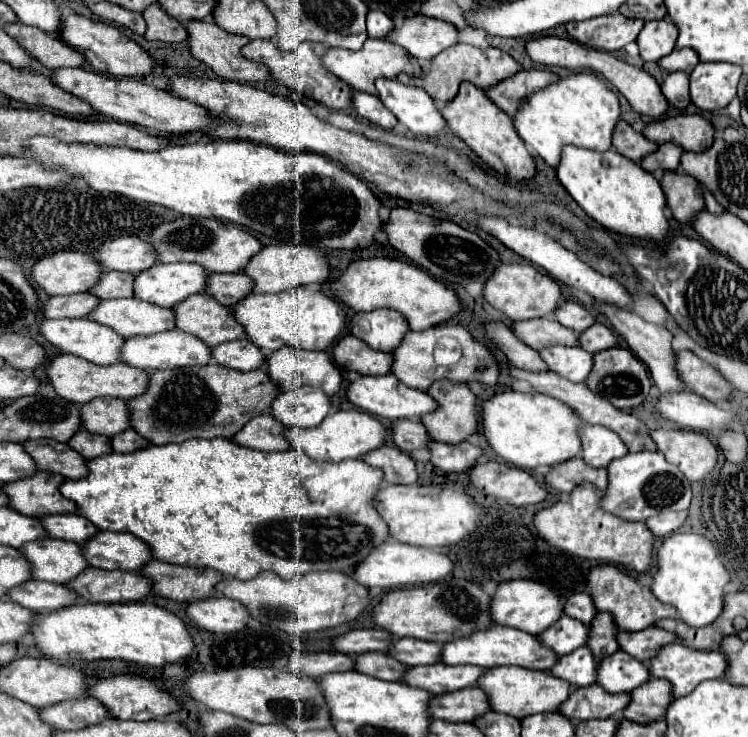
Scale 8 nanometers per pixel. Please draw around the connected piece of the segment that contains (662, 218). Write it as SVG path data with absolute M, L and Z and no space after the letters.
M566 147L562 151L562 161L556 169L560 183L572 195L572 199L600 223L604 229L614 231L624 237L646 239L662 243L668 237L670 225L666 219L666 197L652 173L646 173L638 163L626 159L614 149L606 153L594 153L582 147Z

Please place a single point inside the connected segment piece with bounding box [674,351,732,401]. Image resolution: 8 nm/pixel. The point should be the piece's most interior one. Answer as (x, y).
(697, 375)

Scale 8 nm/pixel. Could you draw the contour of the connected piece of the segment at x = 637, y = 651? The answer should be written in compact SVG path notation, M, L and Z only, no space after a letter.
M648 627L642 631L618 631L616 637L620 649L624 653L630 653L638 661L646 663L648 657L654 657L660 647L674 643L674 635L670 631L658 629L658 627Z

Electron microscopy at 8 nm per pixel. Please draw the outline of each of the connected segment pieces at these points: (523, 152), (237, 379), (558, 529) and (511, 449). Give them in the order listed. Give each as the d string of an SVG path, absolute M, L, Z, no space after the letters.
M462 83L456 99L446 103L440 113L446 117L448 127L460 135L460 139L498 175L504 175L512 181L528 181L536 175L534 157L514 131L512 119L498 105L494 105L486 93L482 93L482 89L474 87L472 83Z
M208 363L150 373L146 393L128 399L126 407L130 411L130 427L152 445L164 445L196 437L230 439L252 417L266 413L276 395L278 387L270 381L270 377L266 377L264 369L244 373Z
M576 485L566 499L556 501L550 507L540 509L534 515L534 527L538 535L556 549L572 553L582 559L596 559L610 565L622 565L626 569L634 569L636 573L644 573L652 563L652 541L654 535L646 529L646 523L628 523L614 515L608 515L600 505L602 493L594 489L594 485Z
M504 391L482 401L482 433L492 451L506 463L520 469L534 469L538 465L556 465L580 455L578 417L568 405L554 401L542 393Z

